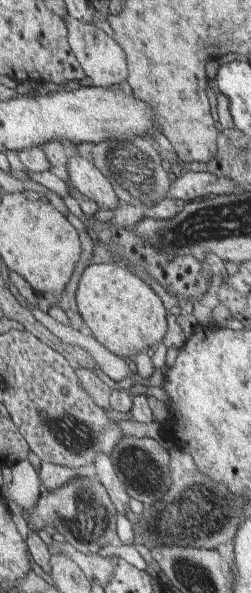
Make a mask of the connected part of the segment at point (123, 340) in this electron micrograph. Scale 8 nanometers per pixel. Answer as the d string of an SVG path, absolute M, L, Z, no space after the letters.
M90 264L78 285L76 295L78 310L91 334L109 351L125 359L147 351L163 341L167 325L167 307L161 297L129 269L120 264Z

